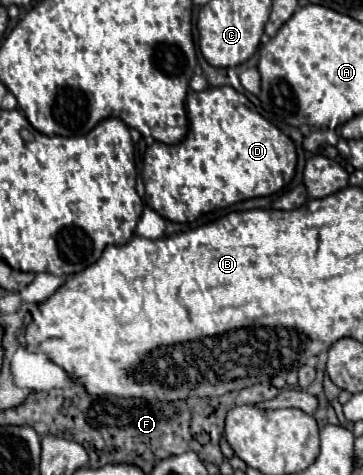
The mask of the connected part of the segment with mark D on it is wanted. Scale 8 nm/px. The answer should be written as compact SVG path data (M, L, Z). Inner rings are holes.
M208 87L204 91L190 91L186 99L190 131L184 141L176 145L154 143L144 153L144 201L160 217L176 223L190 223L204 213L226 209L238 201L252 197L268 197L284 189L296 173L296 145L270 121L266 121L256 107L234 87Z

